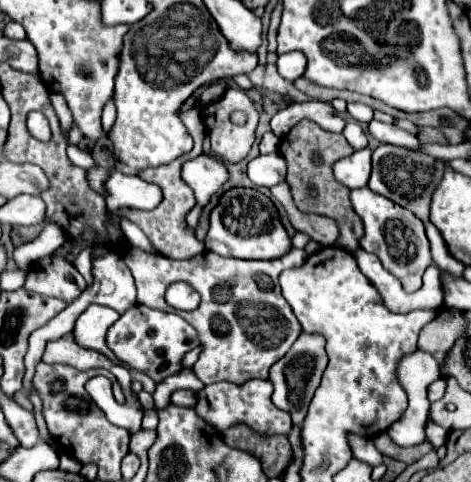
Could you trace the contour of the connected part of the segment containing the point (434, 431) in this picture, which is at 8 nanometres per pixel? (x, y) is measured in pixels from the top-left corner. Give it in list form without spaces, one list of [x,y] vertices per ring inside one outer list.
[[[430,422],[430,428],[426,430],[426,438],[432,442],[434,448],[438,448],[438,446],[442,446],[442,444],[446,442],[446,434],[448,434],[448,432],[446,432],[442,426],[434,424],[434,422]]]

